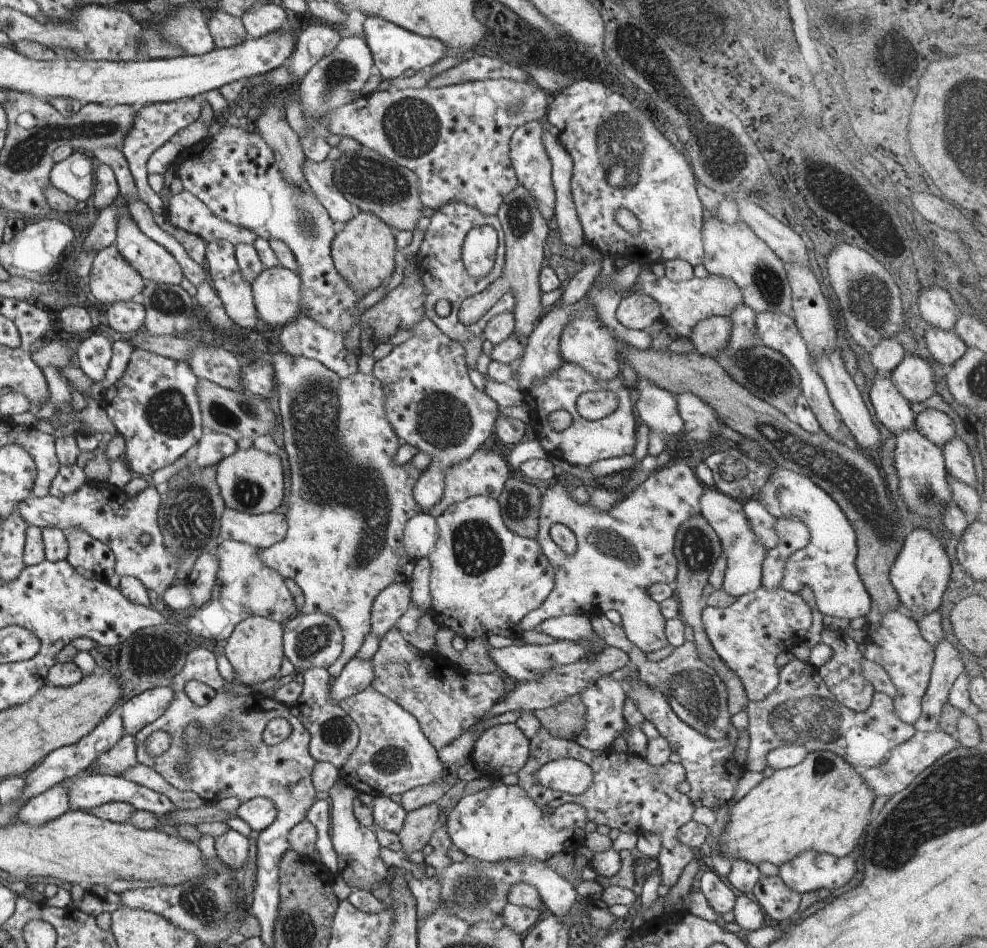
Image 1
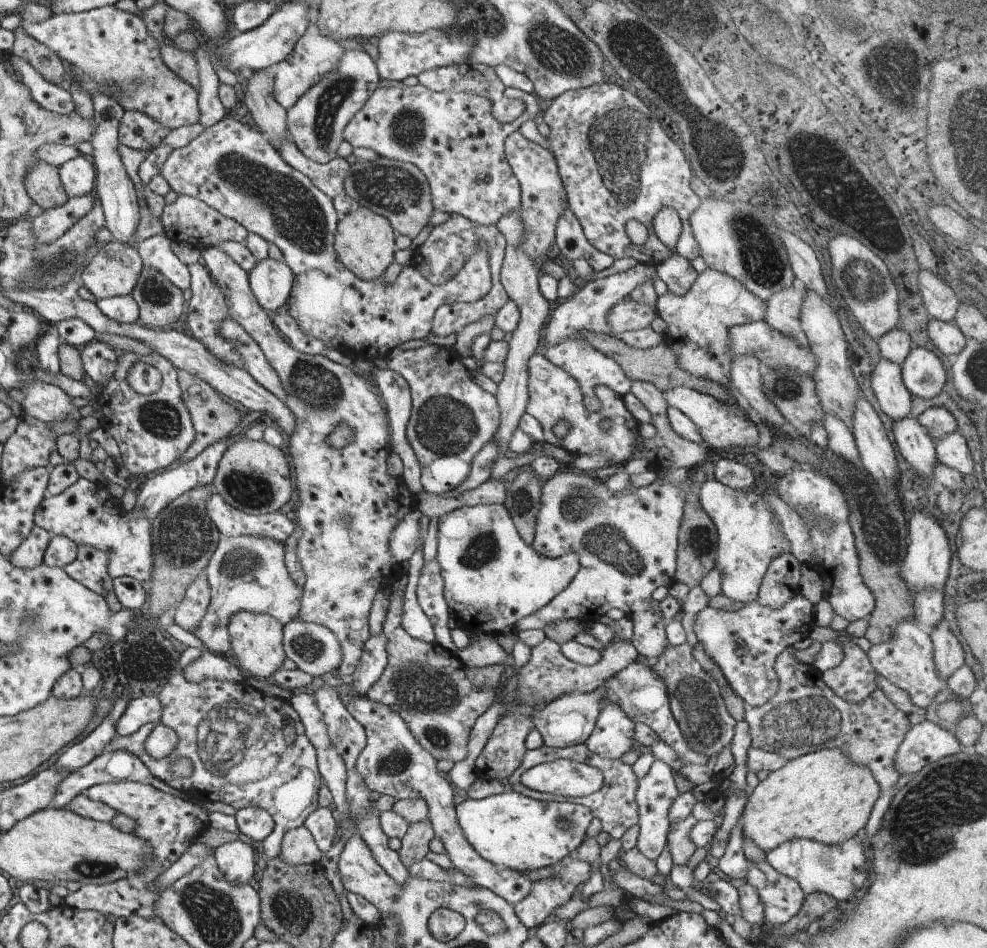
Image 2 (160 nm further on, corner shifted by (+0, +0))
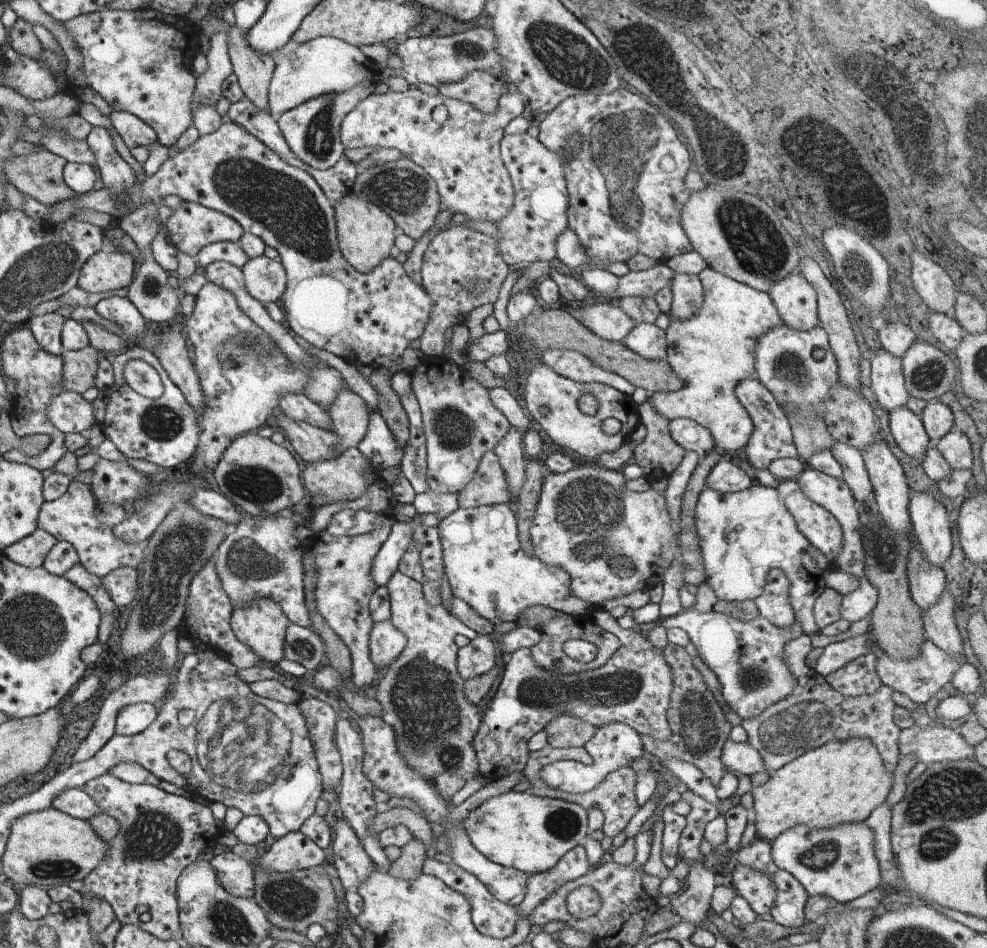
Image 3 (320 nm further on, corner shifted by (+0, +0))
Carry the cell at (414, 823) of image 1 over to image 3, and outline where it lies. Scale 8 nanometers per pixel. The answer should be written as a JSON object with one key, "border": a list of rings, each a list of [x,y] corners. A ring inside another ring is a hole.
{"border":[[[416,837],[401,848],[400,857],[386,870],[393,877],[412,880],[423,874],[427,847]]]}

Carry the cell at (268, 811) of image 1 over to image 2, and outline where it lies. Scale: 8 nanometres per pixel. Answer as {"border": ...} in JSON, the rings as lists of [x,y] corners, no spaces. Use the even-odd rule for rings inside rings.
{"border":[[[244,807],[237,809],[234,816],[240,833],[250,840],[263,842],[273,832],[275,822],[266,809],[260,807]]]}

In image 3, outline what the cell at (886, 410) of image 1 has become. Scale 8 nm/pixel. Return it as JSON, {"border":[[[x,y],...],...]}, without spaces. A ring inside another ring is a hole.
{"border":[[[873,347],[871,356],[870,387],[882,408],[891,411],[903,407],[908,402],[900,357],[890,354],[884,347]]]}

